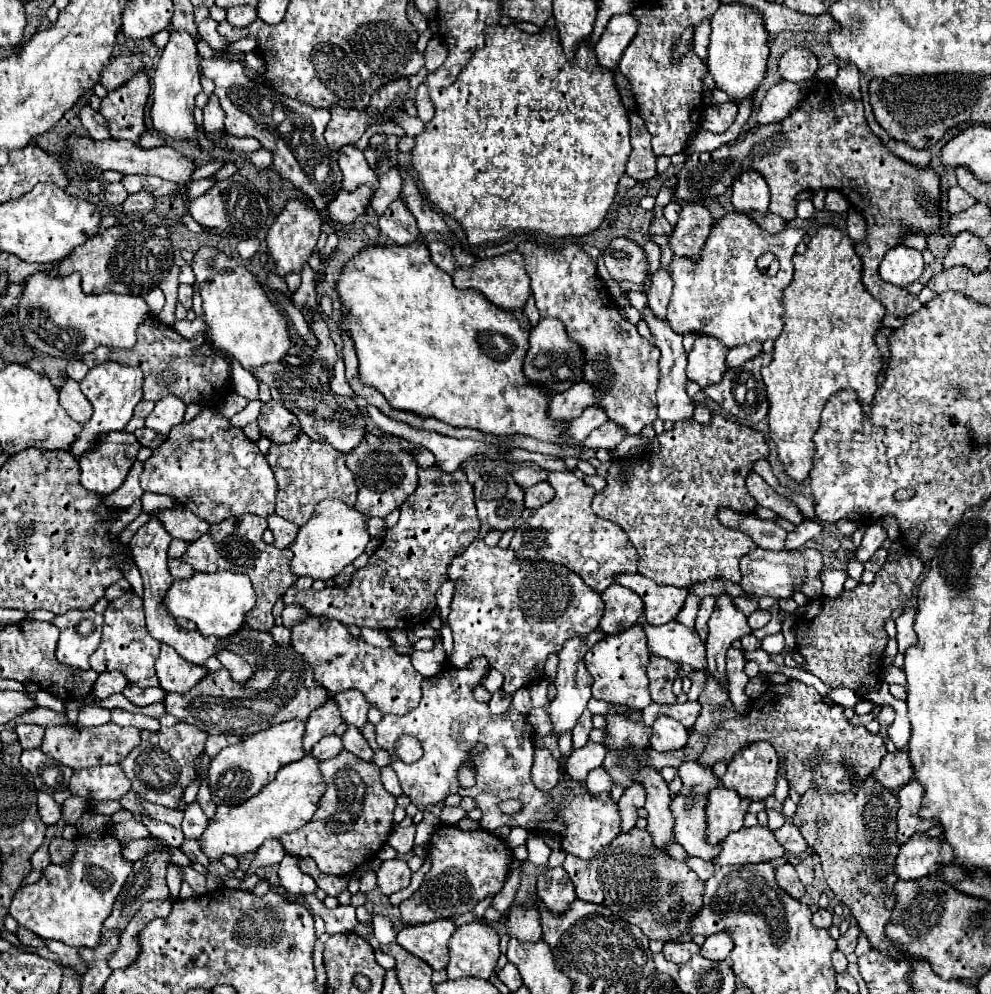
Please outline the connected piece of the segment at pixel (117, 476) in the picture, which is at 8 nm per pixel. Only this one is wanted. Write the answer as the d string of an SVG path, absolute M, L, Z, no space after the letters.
M111 432L111 434L99 436L97 448L87 452L83 458L79 458L83 488L87 488L91 492L97 492L101 496L107 496L107 494L115 492L123 484L123 478L127 478L131 466L135 464L139 448L141 446L137 442L135 434L129 434L129 432Z

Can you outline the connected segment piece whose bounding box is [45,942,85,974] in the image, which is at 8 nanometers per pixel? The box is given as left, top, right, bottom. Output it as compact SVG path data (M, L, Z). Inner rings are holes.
M45 942L45 946L47 946L53 954L59 956L59 960L61 960L63 966L71 966L71 968L75 968L79 974L85 972L85 964L83 964L83 960L79 958L79 954L77 954L75 948L71 948L71 946L63 946L63 942Z

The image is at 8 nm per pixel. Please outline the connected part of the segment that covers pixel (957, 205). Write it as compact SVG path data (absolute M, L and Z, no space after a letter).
M953 186L953 188L947 190L947 212L959 214L959 212L967 210L973 204L975 204L975 200L971 196L967 196L967 192L963 188Z

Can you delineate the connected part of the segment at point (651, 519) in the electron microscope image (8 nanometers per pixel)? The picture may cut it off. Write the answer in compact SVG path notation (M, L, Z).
M713 414L711 424L697 424L691 422L677 422L673 430L663 432L657 436L661 442L659 454L647 454L647 458L637 458L641 462L629 462L627 468L627 486L619 482L619 470L623 468L623 462L615 460L607 474L607 488L603 492L597 492L593 498L593 512L599 518L605 518L609 522L615 522L621 526L631 544L637 548L639 554L639 574L655 580L657 584L673 584L673 586L689 586L695 582L703 582L709 578L723 578L731 582L739 582L739 558L745 556L755 542L739 532L725 528L717 520L717 508L727 506L737 512L751 514L751 510L757 506L755 500L745 490L745 478L753 468L753 462L759 458L767 458L769 446L761 432L757 432L751 426L737 424L731 420L725 420L719 414Z

